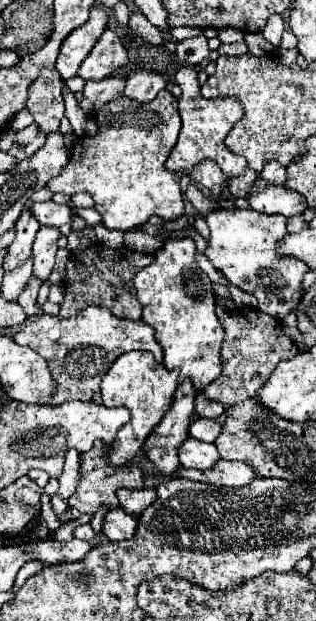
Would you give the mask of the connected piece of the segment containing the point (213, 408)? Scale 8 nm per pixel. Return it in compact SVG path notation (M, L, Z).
M198 394L196 400L194 400L194 406L196 406L196 412L202 416L202 418L218 418L220 414L224 414L226 406L224 404L218 404L214 400L210 400L206 394Z

